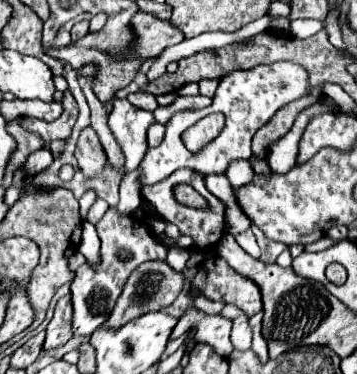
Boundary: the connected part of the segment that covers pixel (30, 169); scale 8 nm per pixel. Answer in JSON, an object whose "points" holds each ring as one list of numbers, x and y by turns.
{"points":[[39,149,39,151,35,151,35,153,31,153,29,157,27,157,27,161,25,161,25,173,29,173,29,177,31,175,37,175,37,173,41,173,45,167,49,167,53,163,53,155,51,155,51,151,49,149]]}

